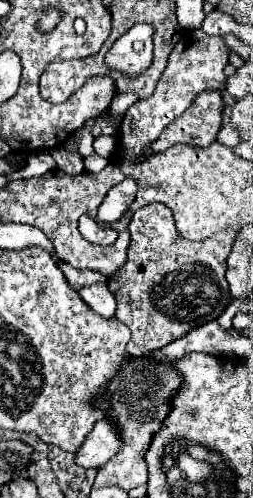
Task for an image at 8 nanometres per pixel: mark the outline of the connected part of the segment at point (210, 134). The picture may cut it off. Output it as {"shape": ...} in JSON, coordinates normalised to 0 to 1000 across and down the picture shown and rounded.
{"shape":[[[858,183],[826,187],[787,187],[739,227],[708,231],[644,267],[628,271],[628,283],[605,283],[581,299],[581,311],[636,307],[692,287],[731,287],[755,295],[818,295],[850,283],[850,271],[866,267],[874,255],[874,219],[881,219],[881,199]]]}

